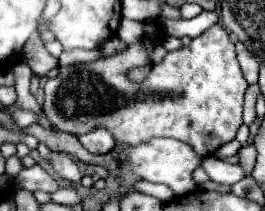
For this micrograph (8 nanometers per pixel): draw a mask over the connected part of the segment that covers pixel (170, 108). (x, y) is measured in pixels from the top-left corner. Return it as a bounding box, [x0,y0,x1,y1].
[43,24,249,156]

